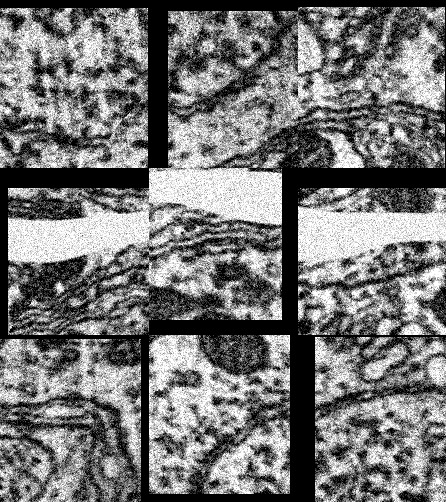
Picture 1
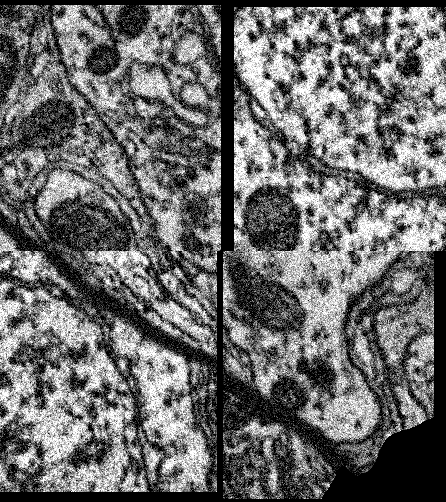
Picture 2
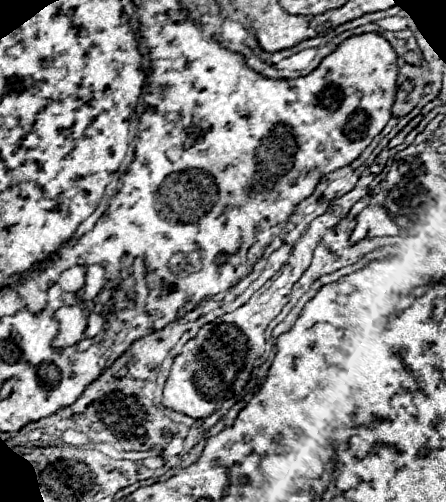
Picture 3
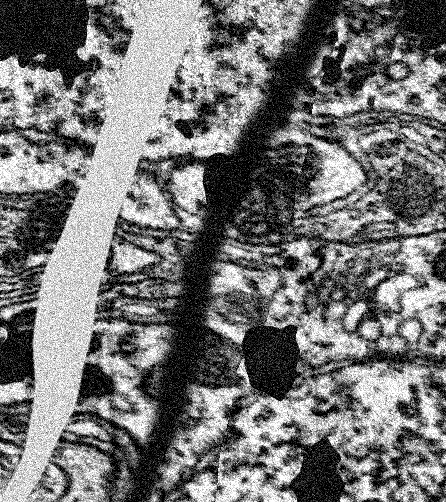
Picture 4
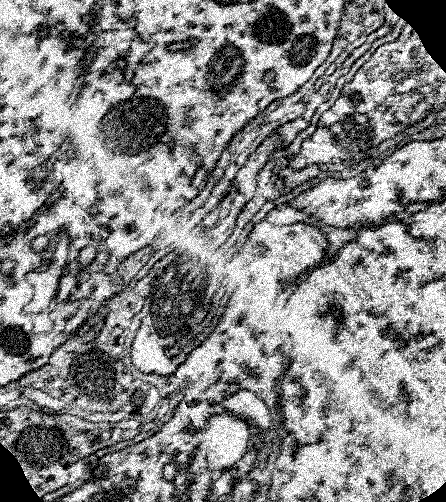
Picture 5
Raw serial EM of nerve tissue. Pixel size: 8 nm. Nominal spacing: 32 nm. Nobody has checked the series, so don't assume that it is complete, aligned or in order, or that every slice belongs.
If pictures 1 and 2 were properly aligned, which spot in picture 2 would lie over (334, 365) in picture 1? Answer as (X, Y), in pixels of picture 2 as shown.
(240, 150)

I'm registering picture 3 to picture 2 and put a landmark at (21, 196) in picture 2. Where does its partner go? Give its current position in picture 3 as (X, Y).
(195, 434)

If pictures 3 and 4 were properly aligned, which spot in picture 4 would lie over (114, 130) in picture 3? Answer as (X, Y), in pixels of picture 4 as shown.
(252, 428)

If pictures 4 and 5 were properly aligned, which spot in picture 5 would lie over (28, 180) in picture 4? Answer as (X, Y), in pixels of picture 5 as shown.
(399, 167)

